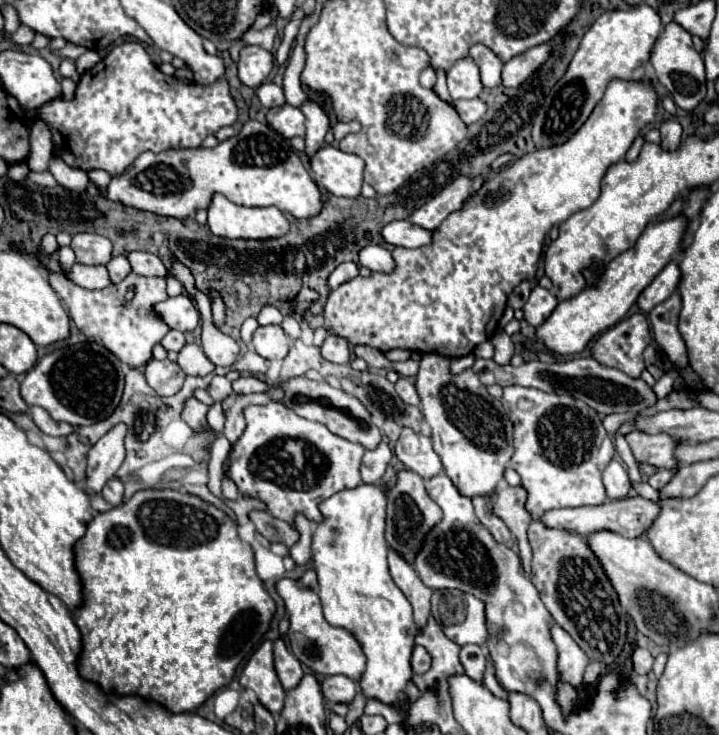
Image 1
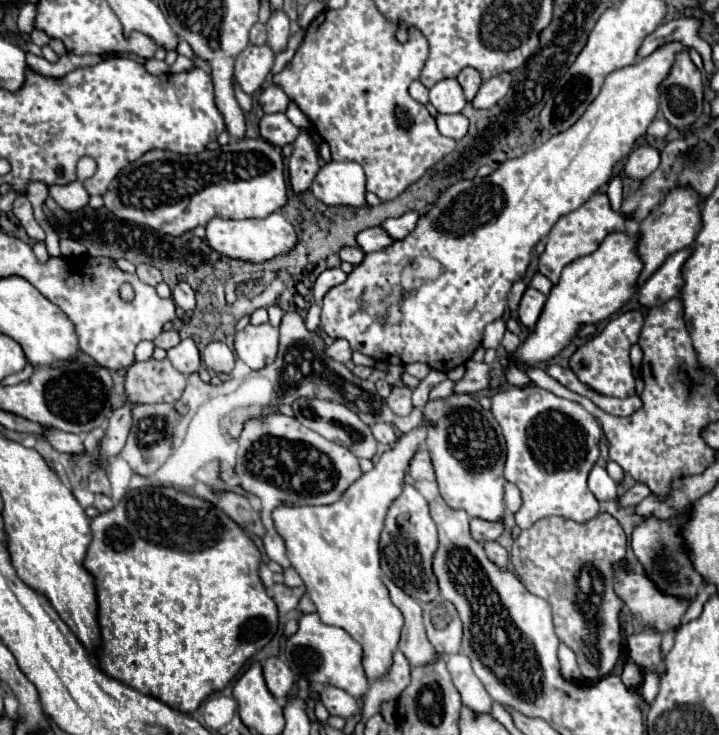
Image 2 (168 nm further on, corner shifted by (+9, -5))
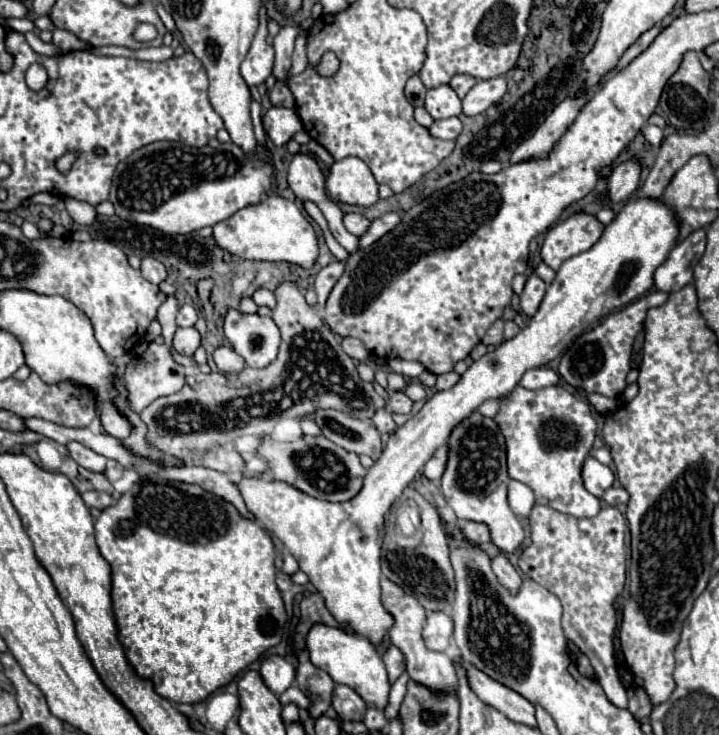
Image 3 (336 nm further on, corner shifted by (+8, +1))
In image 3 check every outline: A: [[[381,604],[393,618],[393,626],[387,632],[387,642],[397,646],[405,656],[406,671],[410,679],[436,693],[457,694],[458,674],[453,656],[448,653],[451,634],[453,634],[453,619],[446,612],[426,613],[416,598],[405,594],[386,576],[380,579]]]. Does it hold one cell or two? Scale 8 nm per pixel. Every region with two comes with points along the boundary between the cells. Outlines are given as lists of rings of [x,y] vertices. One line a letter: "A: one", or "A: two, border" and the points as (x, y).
A: two, border (427, 614), (421, 630), (423, 642), (430, 649), (447, 652)

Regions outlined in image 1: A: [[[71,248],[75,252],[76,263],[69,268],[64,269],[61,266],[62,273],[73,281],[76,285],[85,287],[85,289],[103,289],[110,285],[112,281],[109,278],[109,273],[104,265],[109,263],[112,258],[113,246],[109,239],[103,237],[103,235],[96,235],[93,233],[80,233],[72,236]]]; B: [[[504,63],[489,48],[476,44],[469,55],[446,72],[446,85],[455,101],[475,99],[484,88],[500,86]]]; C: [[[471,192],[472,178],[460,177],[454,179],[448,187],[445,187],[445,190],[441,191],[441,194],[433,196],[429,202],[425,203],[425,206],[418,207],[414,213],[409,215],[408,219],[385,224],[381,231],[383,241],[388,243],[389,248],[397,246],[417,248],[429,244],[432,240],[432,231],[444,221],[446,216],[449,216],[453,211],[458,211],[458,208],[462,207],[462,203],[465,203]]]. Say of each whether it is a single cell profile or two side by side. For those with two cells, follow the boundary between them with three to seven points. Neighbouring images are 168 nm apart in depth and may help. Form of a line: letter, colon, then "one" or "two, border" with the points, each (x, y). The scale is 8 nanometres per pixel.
A: two, border (76, 262), (90, 265), (101, 264), (103, 266)
B: two, border (467, 56), (477, 65), (480, 82), (484, 87)
C: two, border (407, 220), (419, 226), (431, 232)

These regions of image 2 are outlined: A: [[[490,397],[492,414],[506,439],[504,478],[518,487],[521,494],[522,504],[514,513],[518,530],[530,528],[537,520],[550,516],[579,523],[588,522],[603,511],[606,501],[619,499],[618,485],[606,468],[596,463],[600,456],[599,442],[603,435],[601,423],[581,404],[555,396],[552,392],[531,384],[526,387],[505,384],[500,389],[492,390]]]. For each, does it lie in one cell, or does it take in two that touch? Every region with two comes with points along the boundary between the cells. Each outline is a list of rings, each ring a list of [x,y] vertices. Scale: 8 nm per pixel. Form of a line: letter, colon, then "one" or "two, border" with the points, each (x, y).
A: two, border (596, 463), (586, 478), (586, 484), (591, 493), (602, 504)

